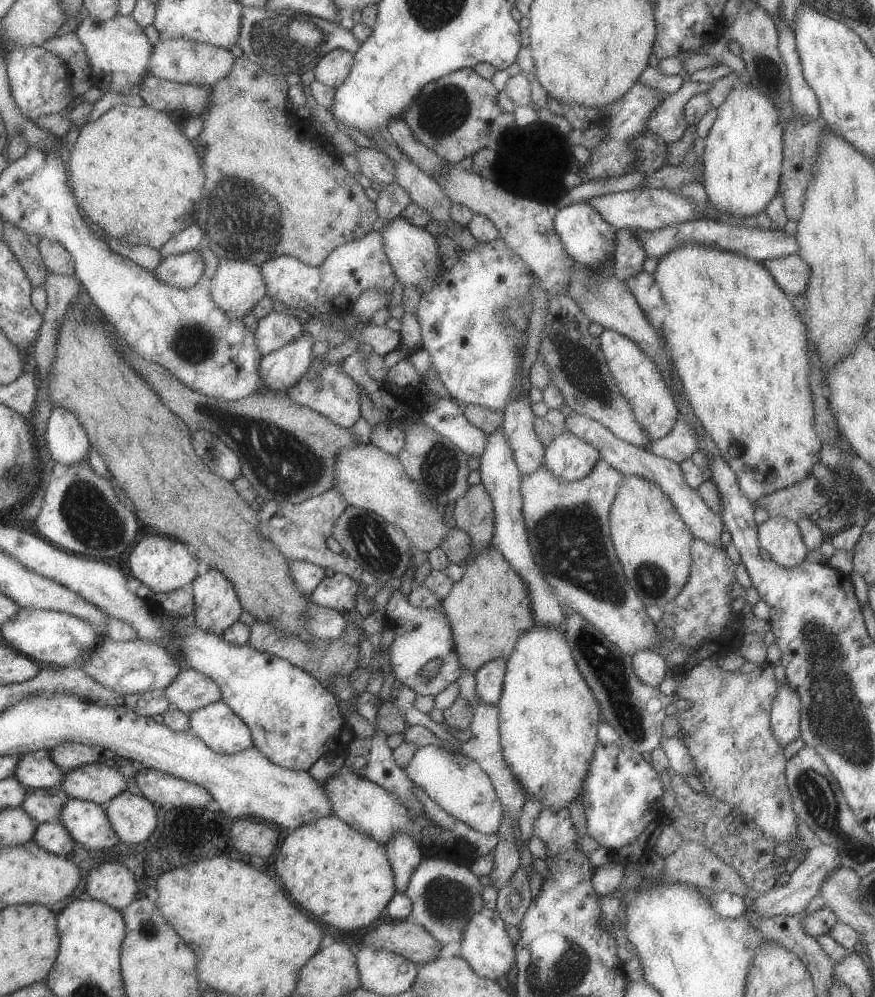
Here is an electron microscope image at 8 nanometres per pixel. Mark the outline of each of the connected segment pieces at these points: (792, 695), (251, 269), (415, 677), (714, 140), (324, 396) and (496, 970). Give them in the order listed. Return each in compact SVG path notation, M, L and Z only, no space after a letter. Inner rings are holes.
M787 680L783 684L777 684L777 694L771 704L771 730L775 734L775 740L785 748L791 740L801 736L801 698L797 690L787 684Z
M247 260L217 262L215 276L211 278L213 302L229 316L243 318L253 306L267 296L267 286L261 268Z
M393 588L387 608L385 608L385 620L387 620L387 626L395 632L395 638L389 646L389 664L391 664L395 680L399 684L409 686L417 696L433 696L435 698L439 692L443 692L451 682L455 682L459 678L461 664L459 664L459 656L455 652L451 624L441 608L435 608L435 610L415 608L409 604L407 596L401 590ZM435 658L441 660L441 668L439 668L437 676L433 676L431 680L425 680L419 674L419 670L429 660L435 660Z
M735 84L717 110L715 122L709 128L703 150L703 186L707 200L731 220L765 212L769 202L781 188L781 166L785 130L781 126L779 108L759 88L751 84Z
M321 356L321 358L311 360L309 370L297 380L295 386L287 388L285 392L277 392L277 394L287 394L287 398L293 400L297 406L303 406L305 410L313 410L313 412L329 418L329 422L349 430L361 418L359 416L361 392L363 392L363 386L359 386L355 380L351 380L351 376L345 374L341 364L327 364L325 358Z
M481 908L477 914L473 914L467 920L469 922L459 942L461 958L481 978L495 980L499 976L507 976L509 968L515 964L515 946L513 946L513 940L507 936L507 924L501 920L501 916L495 910L487 910L487 908Z

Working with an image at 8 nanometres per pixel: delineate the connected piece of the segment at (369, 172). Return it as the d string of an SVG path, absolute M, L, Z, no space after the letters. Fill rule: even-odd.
M359 148L355 150L355 160L359 162L359 172L367 176L373 186L387 186L395 182L395 166L393 160L387 158L383 152L377 152L373 148Z

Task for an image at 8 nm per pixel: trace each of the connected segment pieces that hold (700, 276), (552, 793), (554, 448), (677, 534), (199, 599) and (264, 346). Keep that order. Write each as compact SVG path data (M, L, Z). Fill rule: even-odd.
M685 244L685 246L677 246L671 252L667 252L663 258L657 260L657 268L653 272L653 278L661 290L661 300L665 304L665 318L663 318L663 338L665 338L665 346L667 352L671 356L675 374L679 378L679 382L683 384L681 390L685 392L691 410L695 412L697 420L701 422L705 434L715 442L715 446L721 452L721 458L731 466L731 470L737 476L737 486L739 490L745 494L745 498L749 498L753 504L759 502L763 496L769 496L777 490L789 488L799 484L801 480L805 480L807 476L811 476L811 466L821 458L819 450L821 450L821 442L817 440L815 432L813 432L813 402L811 402L811 392L807 388L807 372L809 372L809 352L807 352L807 326L803 322L803 318L799 316L799 312L793 308L793 300L789 298L789 294L785 294L777 280L769 274L767 266L757 262L757 260L749 260L741 254L733 254L727 250L719 250L713 246L703 246L703 244Z
M535 624L517 638L511 656L507 658L503 694L497 706L503 756L507 766L513 770L511 774L525 788L527 798L539 798L543 808L567 808L581 796L581 786L593 758L593 748L597 746L597 724L601 722L601 710L573 660L571 646L567 644L567 636L561 628Z
M563 432L561 436L555 436L553 442L545 448L543 464L557 478L567 482L577 482L587 474L591 474L599 458L601 456L595 446L587 444L575 434Z
M623 476L609 510L609 522L611 540L629 586L641 598L645 608L663 608L689 580L693 542L691 530L685 526L677 508L661 490L661 486L639 476Z
M211 568L193 580L189 590L195 598L195 614L191 620L195 620L199 628L221 636L223 630L239 620L239 614L243 612L241 602L235 596L231 582L221 572Z
M271 310L265 318L261 318L257 322L255 342L259 346L259 352L263 356L267 356L267 354L287 346L301 334L303 334L303 324L297 318L293 318L289 314L277 314L275 310Z

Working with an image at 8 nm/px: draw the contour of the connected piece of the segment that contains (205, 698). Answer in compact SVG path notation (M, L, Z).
M191 668L181 670L171 686L167 686L167 690L163 692L169 704L185 714L191 714L193 710L205 708L221 700L219 686L209 676Z

